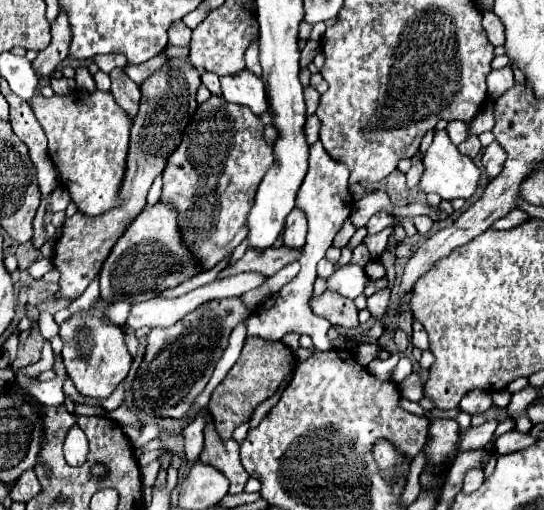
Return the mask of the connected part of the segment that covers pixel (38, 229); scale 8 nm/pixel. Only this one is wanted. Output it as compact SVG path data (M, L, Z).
M42 201L40 209L38 209L38 213L36 213L36 219L34 219L34 239L32 239L32 243L34 243L36 249L40 249L40 247L44 245L44 235L46 235L46 231L44 231L44 223L42 223L42 219L44 219L44 211L46 211L46 203Z

